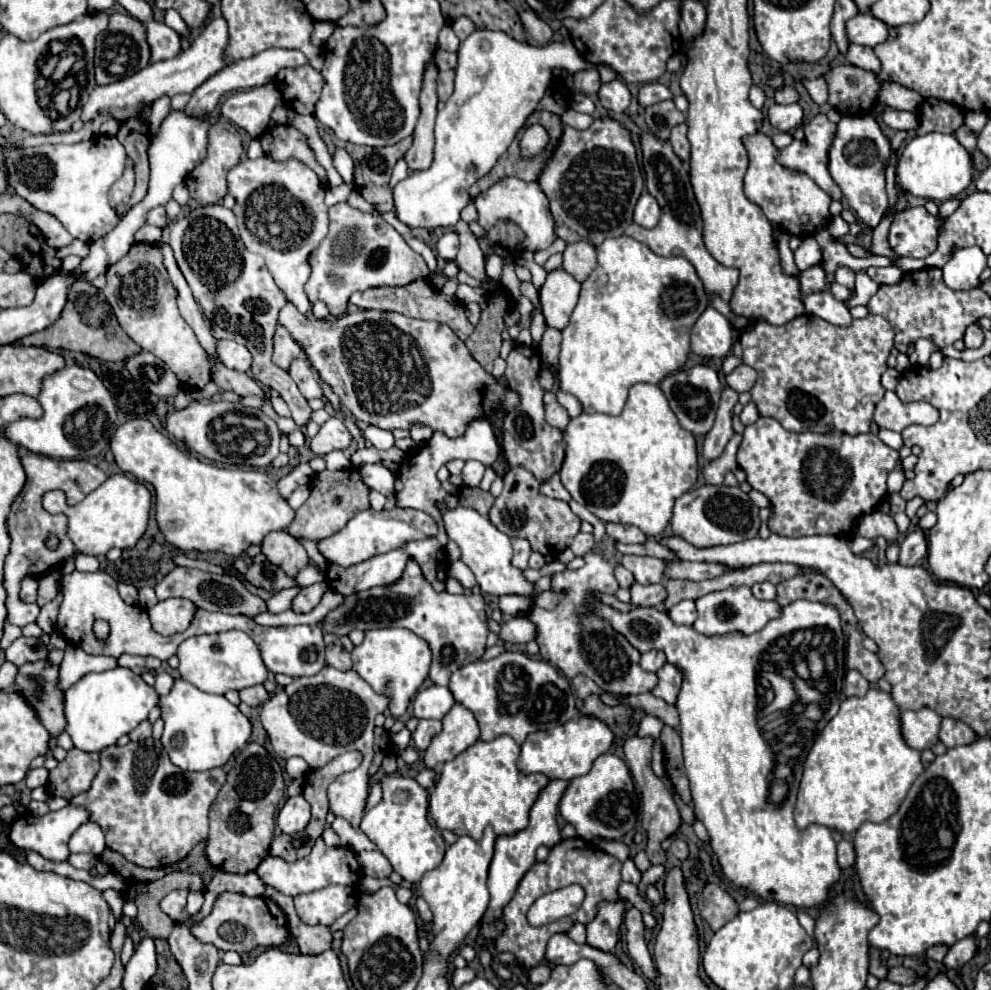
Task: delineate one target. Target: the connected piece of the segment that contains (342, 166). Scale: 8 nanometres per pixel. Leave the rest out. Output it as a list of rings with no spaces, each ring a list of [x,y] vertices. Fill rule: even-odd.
[[[338,147],[332,155],[332,163],[334,163],[334,169],[340,173],[340,177],[348,185],[354,185],[354,163],[352,163],[352,157],[346,153],[346,149]]]

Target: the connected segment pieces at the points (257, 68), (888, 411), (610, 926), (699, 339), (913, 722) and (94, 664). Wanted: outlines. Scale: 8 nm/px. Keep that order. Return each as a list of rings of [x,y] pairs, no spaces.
[[[266,49],[250,59],[240,59],[234,63],[228,63],[222,71],[218,71],[216,75],[212,75],[210,79],[206,79],[194,93],[192,99],[186,105],[186,113],[194,113],[198,117],[198,113],[212,113],[216,107],[216,101],[220,101],[220,97],[228,91],[238,91],[238,89],[250,89],[250,87],[258,87],[258,85],[266,85],[270,83],[276,73],[280,69],[296,69],[306,65],[308,59],[302,51],[290,51],[290,49]]]
[[[886,391],[884,399],[876,405],[874,421],[880,429],[900,433],[908,425],[934,425],[938,421],[938,411],[926,401],[904,403],[894,391]]]
[[[624,901],[618,903],[602,903],[598,907],[598,915],[592,923],[586,925],[588,945],[600,951],[612,951],[618,943],[618,929],[624,915]]]
[[[708,307],[692,327],[692,351],[722,359],[732,347],[732,325],[714,307]]]
[[[932,709],[902,711],[902,735],[904,741],[918,751],[932,749],[938,743],[942,717]]]
[[[68,645],[64,650],[64,657],[60,663],[60,685],[68,689],[70,685],[78,683],[86,673],[92,671],[106,671],[114,669],[118,661],[108,655],[88,655],[78,645]]]

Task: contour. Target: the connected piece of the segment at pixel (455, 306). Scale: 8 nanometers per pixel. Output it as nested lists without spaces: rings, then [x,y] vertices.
[[[416,279],[416,281],[408,283],[406,287],[376,287],[376,289],[366,289],[362,293],[354,293],[350,297],[350,303],[354,303],[360,309],[396,311],[396,313],[402,313],[402,315],[408,315],[408,317],[416,317],[416,319],[432,319],[432,321],[438,321],[438,323],[446,323],[446,325],[450,325],[450,329],[462,341],[466,341],[470,337],[470,333],[474,331],[474,325],[466,319],[464,305],[456,297],[446,297],[444,293],[432,289],[424,279]]]

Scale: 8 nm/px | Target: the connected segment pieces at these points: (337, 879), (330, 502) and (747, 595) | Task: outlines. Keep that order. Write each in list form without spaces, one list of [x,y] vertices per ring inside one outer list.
[[[322,837],[314,843],[312,847],[312,853],[300,861],[294,861],[294,863],[288,863],[288,861],[282,861],[278,857],[272,857],[268,855],[256,869],[258,877],[274,887],[276,891],[284,893],[284,895],[290,895],[290,897],[296,897],[296,895],[302,895],[302,893],[312,893],[316,889],[322,889],[322,887],[328,887],[332,883],[338,883],[338,885],[358,885],[360,877],[362,877],[362,871],[360,871],[360,865],[356,861],[356,853],[348,847],[328,847]]]
[[[322,471],[314,477],[314,487],[310,493],[310,499],[300,507],[300,519],[296,513],[294,523],[288,527],[288,533],[296,539],[310,539],[314,543],[338,533],[356,511],[368,509],[368,493],[370,489],[364,485],[364,481],[358,477],[356,471]]]
[[[728,587],[728,589],[716,591],[716,593],[708,593],[700,599],[696,599],[696,609],[698,609],[698,619],[692,627],[706,637],[726,635],[726,633],[750,635],[750,633],[756,633],[758,629],[762,629],[768,621],[782,615],[782,607],[776,601],[756,599],[750,591],[750,587]]]

